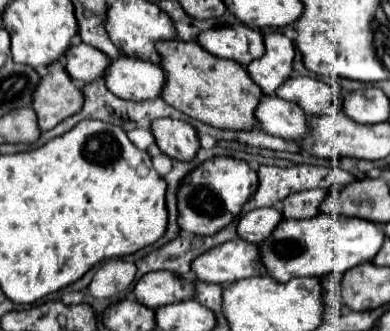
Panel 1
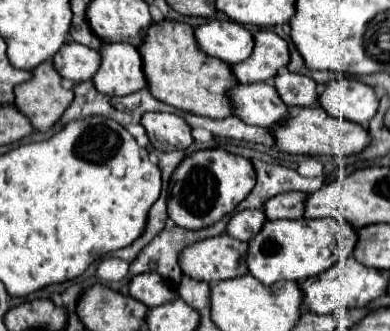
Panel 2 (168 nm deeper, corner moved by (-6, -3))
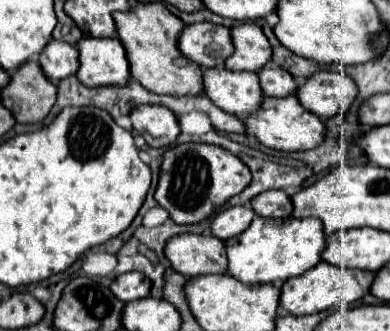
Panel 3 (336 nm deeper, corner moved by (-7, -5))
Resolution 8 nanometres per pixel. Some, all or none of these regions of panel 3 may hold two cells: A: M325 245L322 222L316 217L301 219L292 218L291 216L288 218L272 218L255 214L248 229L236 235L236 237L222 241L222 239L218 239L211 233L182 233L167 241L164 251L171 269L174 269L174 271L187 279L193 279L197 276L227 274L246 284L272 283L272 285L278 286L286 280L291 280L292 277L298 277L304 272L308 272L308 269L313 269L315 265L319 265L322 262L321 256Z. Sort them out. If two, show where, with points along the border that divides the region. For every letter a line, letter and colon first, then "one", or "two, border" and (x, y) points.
A: two, border (223, 241), (225, 257), (227, 273)

